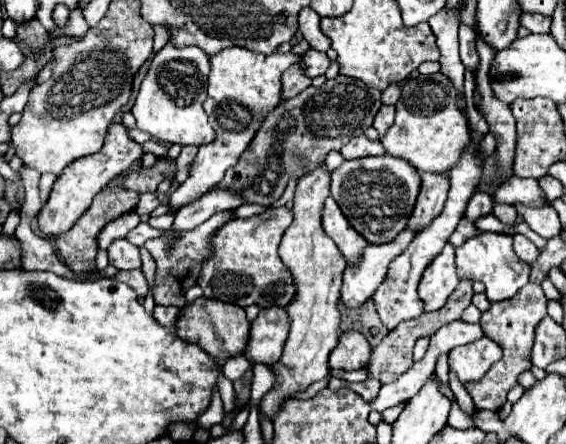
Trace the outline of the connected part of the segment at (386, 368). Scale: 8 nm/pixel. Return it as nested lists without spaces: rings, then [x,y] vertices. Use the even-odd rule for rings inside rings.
[[[462,279],[462,281],[458,283],[458,287],[456,287],[452,299],[448,299],[448,303],[446,303],[440,311],[422,313],[420,317],[408,319],[408,321],[400,323],[394,331],[390,331],[390,333],[382,339],[382,343],[372,349],[372,359],[370,359],[370,365],[368,365],[370,377],[380,379],[382,383],[392,383],[392,381],[396,381],[396,379],[398,379],[404,371],[408,371],[408,369],[412,367],[412,363],[414,363],[414,361],[412,361],[412,349],[414,349],[416,339],[420,339],[420,337],[432,337],[440,327],[444,327],[444,325],[448,325],[448,323],[452,323],[452,321],[458,321],[460,315],[462,315],[462,311],[470,305],[472,295],[474,295],[474,293],[472,293],[472,283],[470,283],[468,279]]]

